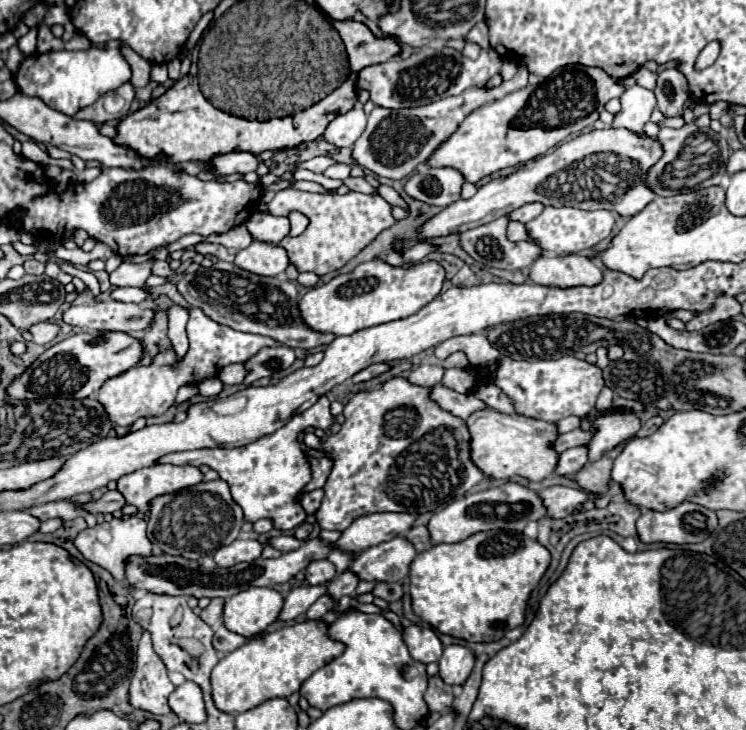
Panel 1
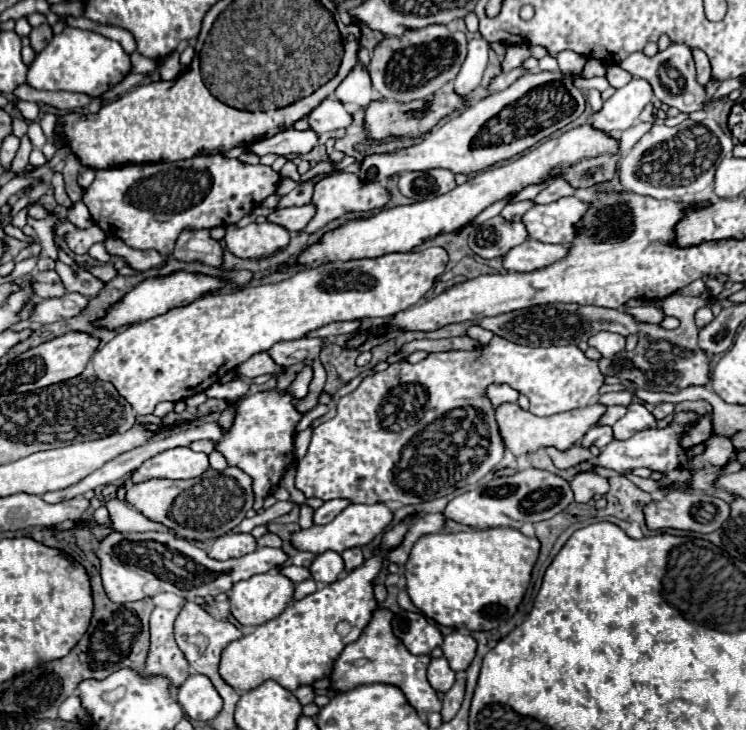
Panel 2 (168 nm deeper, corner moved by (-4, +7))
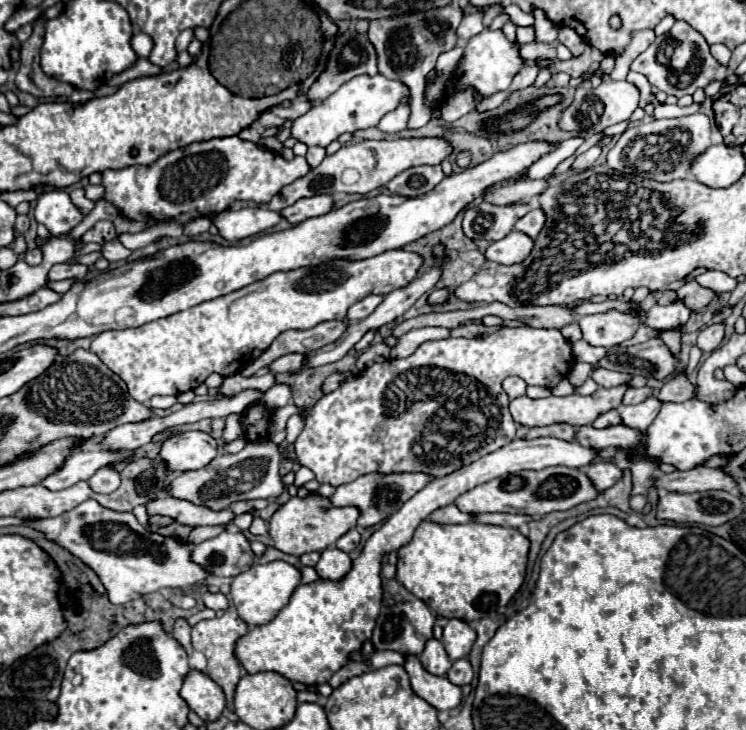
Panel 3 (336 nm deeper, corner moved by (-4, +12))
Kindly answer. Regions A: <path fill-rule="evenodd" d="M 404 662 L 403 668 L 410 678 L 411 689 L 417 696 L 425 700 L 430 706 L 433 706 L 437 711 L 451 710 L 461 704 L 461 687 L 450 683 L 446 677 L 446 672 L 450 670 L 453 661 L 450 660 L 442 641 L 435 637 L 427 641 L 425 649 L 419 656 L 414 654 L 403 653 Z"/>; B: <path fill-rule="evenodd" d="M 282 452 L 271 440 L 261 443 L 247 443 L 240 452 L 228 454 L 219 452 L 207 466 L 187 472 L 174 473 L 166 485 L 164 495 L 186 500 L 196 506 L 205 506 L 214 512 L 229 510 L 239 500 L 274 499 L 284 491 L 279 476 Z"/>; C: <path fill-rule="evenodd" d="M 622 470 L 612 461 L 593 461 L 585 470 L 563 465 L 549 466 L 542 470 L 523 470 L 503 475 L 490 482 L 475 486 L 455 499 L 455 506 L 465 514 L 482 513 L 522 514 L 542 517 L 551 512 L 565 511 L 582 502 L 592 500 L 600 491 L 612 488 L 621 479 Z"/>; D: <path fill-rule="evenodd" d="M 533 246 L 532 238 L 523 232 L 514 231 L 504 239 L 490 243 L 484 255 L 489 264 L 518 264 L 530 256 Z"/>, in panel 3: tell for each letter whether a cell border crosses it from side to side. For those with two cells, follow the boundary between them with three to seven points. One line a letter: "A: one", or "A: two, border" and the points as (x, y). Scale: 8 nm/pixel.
A: two, border (419, 656), (420, 663), (430, 673), (445, 677)
B: one
C: two, border (585, 470), (589, 482), (599, 491)
D: one

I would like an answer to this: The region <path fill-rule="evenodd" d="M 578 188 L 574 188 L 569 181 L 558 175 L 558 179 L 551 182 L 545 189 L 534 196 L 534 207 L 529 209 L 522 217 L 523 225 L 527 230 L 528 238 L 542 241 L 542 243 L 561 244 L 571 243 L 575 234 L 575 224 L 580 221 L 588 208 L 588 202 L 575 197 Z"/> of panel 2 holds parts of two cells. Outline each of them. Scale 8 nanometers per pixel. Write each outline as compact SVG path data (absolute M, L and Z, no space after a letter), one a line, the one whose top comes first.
M558 175L558 179L551 182L545 189L541 190L532 200L534 204L548 204L557 201L563 197L575 196L578 188L574 188L569 184L569 181Z
M575 196L563 197L548 204L534 204L522 217L528 238L542 243L571 243L575 224L584 216L588 202Z

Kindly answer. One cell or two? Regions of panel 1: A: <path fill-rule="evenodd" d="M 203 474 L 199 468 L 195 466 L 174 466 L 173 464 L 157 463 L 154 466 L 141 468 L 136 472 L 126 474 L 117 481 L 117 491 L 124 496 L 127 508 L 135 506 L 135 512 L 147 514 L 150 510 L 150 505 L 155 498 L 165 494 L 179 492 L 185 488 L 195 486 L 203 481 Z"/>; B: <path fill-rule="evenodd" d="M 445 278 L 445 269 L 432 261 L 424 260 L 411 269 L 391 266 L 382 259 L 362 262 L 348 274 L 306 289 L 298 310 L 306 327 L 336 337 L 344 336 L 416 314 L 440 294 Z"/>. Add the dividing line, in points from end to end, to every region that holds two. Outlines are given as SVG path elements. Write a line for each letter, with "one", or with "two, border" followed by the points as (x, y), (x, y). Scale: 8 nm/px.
A: one
B: one

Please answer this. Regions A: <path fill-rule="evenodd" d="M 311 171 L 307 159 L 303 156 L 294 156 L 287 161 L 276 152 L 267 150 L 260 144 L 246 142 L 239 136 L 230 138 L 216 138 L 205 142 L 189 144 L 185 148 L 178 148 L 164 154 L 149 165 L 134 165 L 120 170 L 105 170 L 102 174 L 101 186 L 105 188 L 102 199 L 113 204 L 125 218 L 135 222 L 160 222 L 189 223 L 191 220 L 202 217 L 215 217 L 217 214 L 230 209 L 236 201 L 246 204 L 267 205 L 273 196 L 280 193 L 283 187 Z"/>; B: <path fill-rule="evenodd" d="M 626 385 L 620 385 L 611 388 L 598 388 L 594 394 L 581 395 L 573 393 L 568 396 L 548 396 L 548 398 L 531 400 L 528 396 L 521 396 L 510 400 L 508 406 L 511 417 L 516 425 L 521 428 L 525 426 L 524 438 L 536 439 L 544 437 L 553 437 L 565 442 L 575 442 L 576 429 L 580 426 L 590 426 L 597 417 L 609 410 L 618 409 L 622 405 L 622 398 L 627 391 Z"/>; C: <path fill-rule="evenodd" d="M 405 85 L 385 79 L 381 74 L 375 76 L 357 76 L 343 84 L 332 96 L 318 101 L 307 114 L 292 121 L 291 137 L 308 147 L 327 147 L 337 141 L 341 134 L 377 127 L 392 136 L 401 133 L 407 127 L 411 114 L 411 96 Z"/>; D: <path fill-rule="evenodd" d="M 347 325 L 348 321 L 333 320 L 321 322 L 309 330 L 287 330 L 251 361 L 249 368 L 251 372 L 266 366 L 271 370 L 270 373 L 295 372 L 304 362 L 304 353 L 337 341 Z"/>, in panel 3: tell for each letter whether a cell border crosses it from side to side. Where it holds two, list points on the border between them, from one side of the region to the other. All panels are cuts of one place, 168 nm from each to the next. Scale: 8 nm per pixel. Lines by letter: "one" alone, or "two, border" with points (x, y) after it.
A: one
B: two, border (576, 428), (569, 423), (563, 422), (530, 427), (525, 430)
C: two, border (409, 95), (405, 95), (378, 122), (377, 126)
D: two, border (303, 355), (300, 352), (284, 353), (267, 366)

